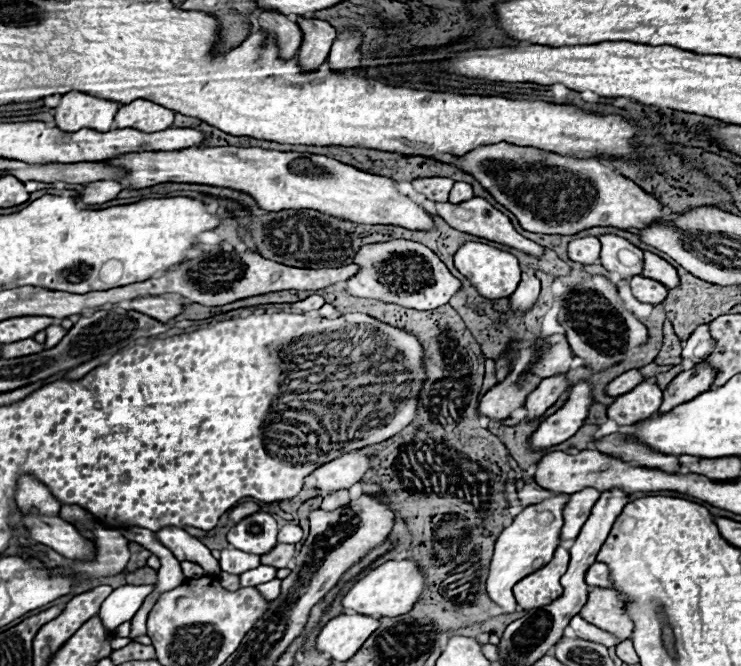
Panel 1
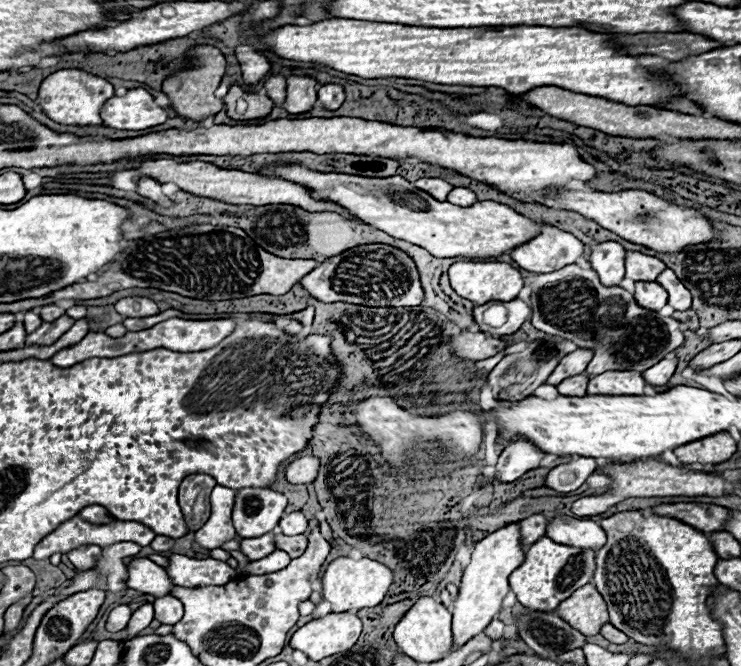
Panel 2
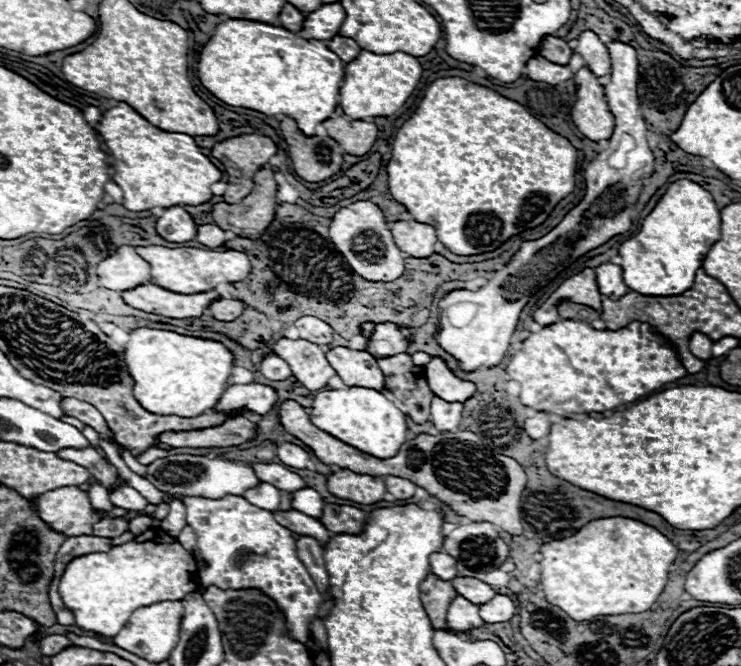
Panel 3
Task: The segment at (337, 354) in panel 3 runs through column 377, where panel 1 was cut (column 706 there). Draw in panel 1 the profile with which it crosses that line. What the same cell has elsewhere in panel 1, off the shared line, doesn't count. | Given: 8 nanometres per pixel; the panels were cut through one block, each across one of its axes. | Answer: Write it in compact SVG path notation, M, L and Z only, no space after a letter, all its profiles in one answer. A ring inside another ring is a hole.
M700 362L692 370L680 372L664 390L664 402L658 412L668 412L672 406L682 404L684 400L692 400L692 396L710 390L714 378L716 368L712 368L708 362Z

